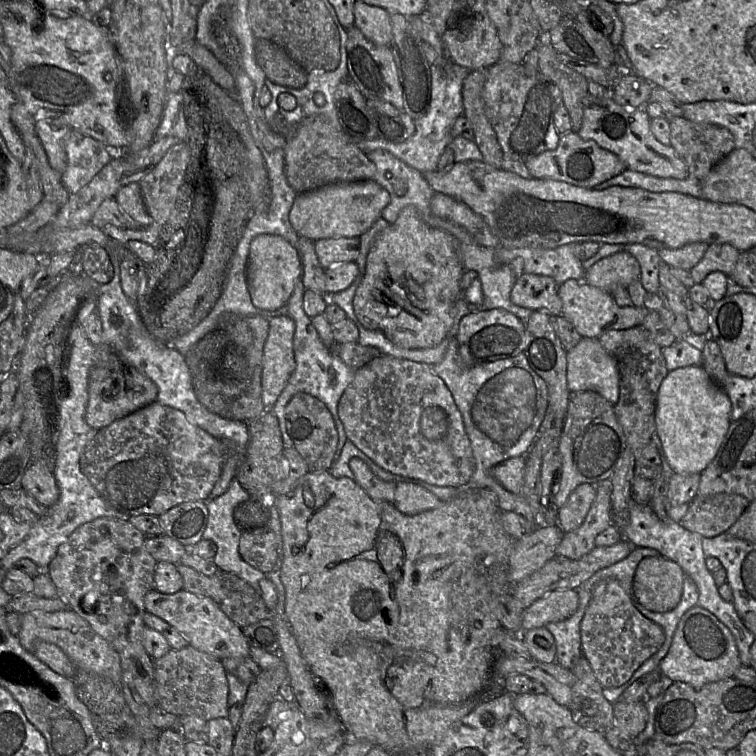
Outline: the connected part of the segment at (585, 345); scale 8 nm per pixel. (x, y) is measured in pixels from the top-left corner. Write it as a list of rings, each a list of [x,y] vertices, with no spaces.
[[[582,338],[572,349],[566,351],[567,386],[570,392],[594,391],[615,405],[619,399],[620,373],[617,360],[601,345],[598,338]]]

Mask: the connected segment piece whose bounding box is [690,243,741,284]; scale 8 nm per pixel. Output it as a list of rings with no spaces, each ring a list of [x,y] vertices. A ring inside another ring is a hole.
[[[728,243],[710,244],[700,262],[690,270],[694,282],[702,284],[707,275],[715,271],[723,272],[730,277],[740,253]]]

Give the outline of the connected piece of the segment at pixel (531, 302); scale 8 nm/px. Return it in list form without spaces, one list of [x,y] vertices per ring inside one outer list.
[[[520,274],[511,290],[510,299],[512,303],[532,311],[543,311],[552,317],[561,316],[562,301],[558,296],[558,285],[552,277],[536,274]]]

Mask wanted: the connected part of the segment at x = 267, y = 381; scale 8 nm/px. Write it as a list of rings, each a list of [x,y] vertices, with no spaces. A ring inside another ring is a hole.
[[[288,315],[266,319],[269,330],[263,347],[261,399],[265,410],[271,410],[295,369],[295,325]]]

